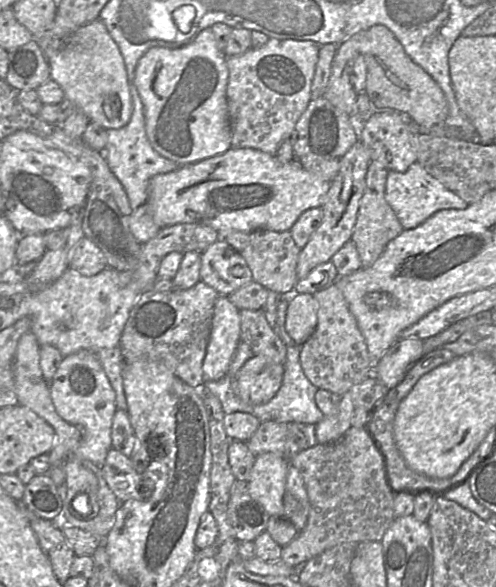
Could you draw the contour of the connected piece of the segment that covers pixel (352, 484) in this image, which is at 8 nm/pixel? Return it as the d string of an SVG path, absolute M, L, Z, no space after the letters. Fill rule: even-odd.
M350 427L339 441L317 444L295 455L288 455L287 458L290 465L297 468L302 475L309 498L309 512L306 526L295 539L283 547L280 561L295 568L339 544L382 540L395 520L395 496L391 494L384 480L383 455L366 428Z

